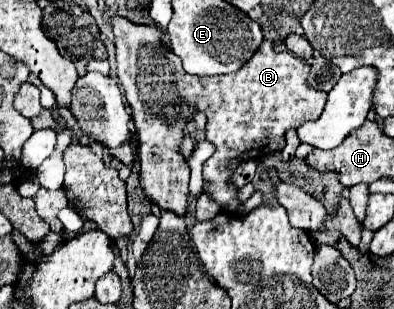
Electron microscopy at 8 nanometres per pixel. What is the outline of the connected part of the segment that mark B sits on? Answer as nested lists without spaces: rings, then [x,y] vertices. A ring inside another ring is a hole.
[[[115,16],[113,18],[113,34],[115,34],[115,46],[117,46],[117,76],[123,84],[127,102],[133,112],[133,122],[139,132],[139,162],[141,162],[141,186],[147,198],[151,198],[159,208],[171,208],[173,212],[185,214],[187,210],[187,184],[185,184],[185,158],[179,152],[179,146],[183,142],[185,128],[189,120],[193,120],[193,114],[199,110],[207,116],[207,140],[215,144],[213,156],[203,164],[203,190],[225,210],[239,212],[243,202],[237,198],[239,188],[231,182],[231,176],[235,174],[235,168],[245,160],[261,160],[267,154],[281,152],[285,148],[285,134],[291,128],[297,128],[303,124],[303,120],[315,120],[321,116],[327,92],[321,92],[313,86],[309,86],[309,72],[311,66],[299,58],[293,56],[289,50],[275,52],[271,46],[271,32],[267,30],[267,44],[237,72],[233,74],[221,74],[221,76],[195,76],[187,74],[181,66],[179,56],[175,56],[165,44],[163,44],[163,30],[159,26],[147,26],[147,24],[135,24],[129,18]]]

